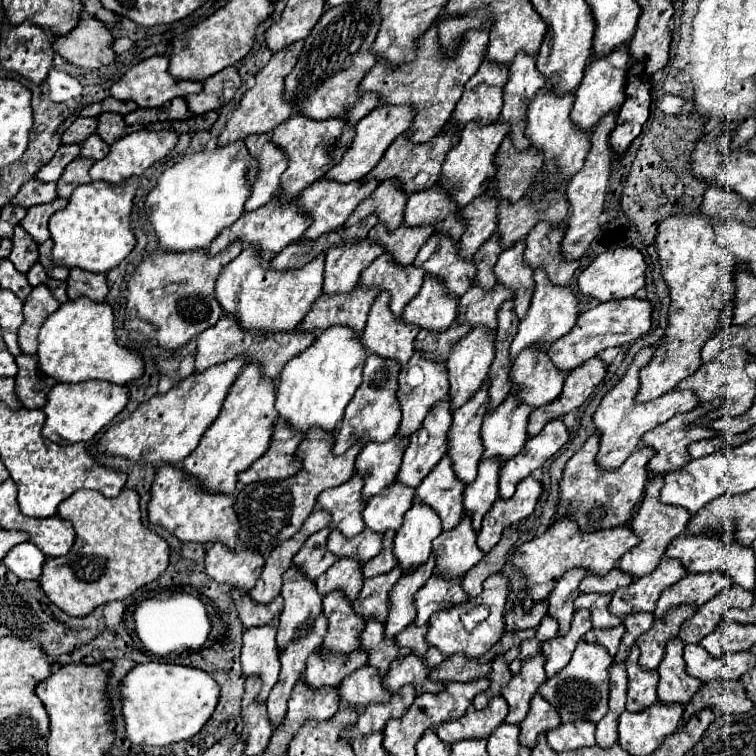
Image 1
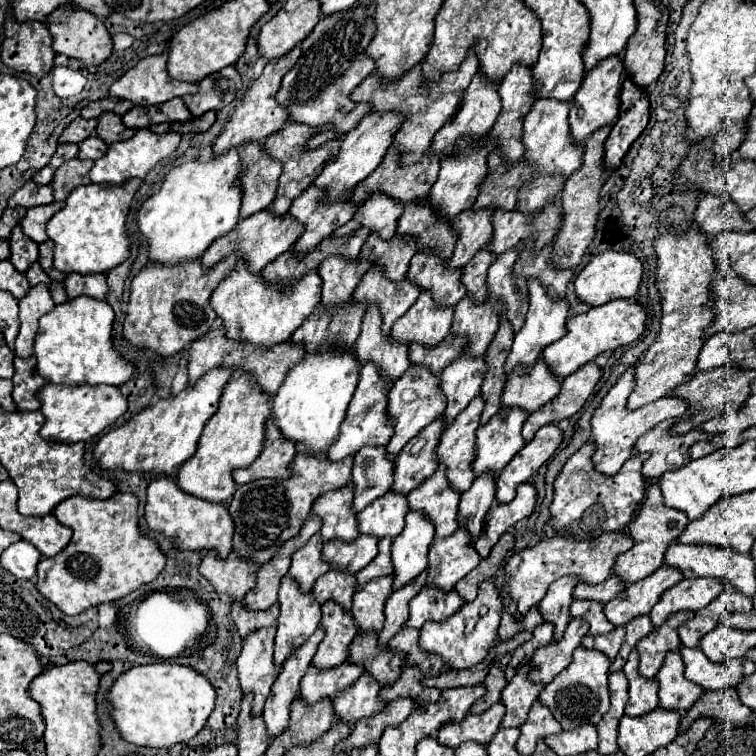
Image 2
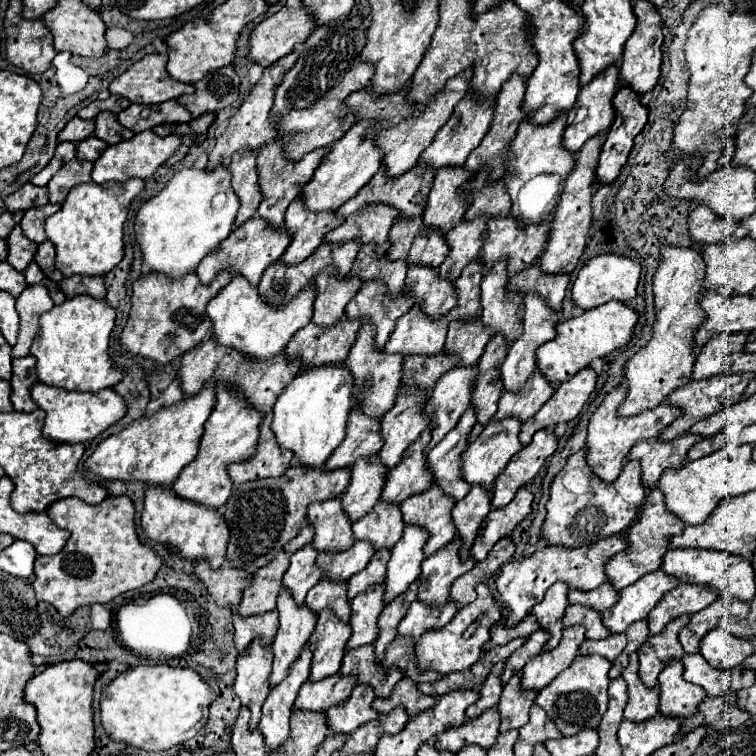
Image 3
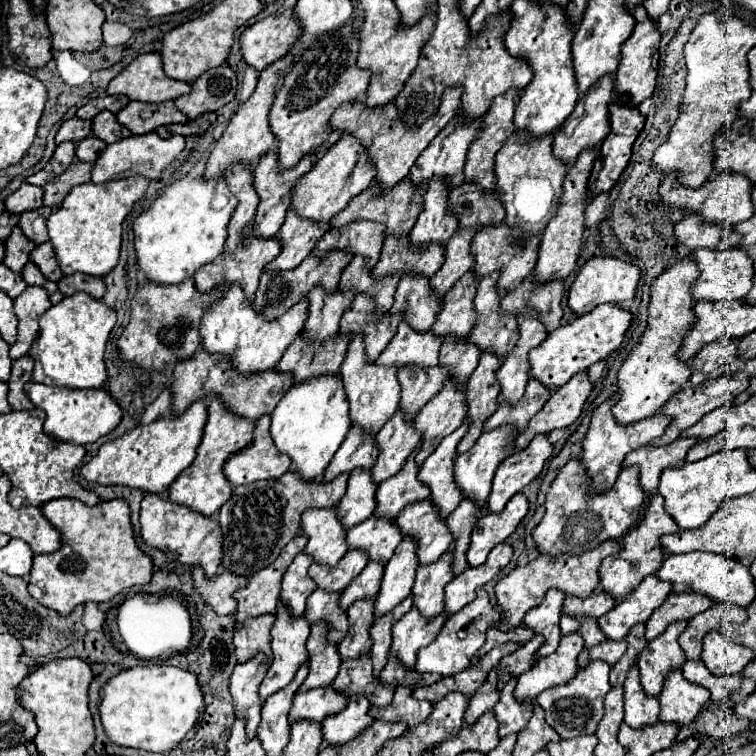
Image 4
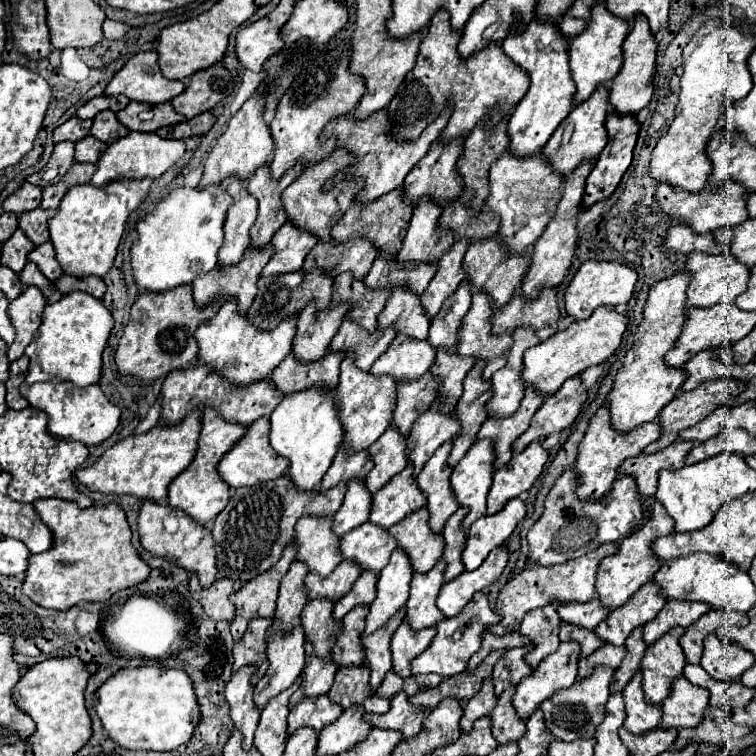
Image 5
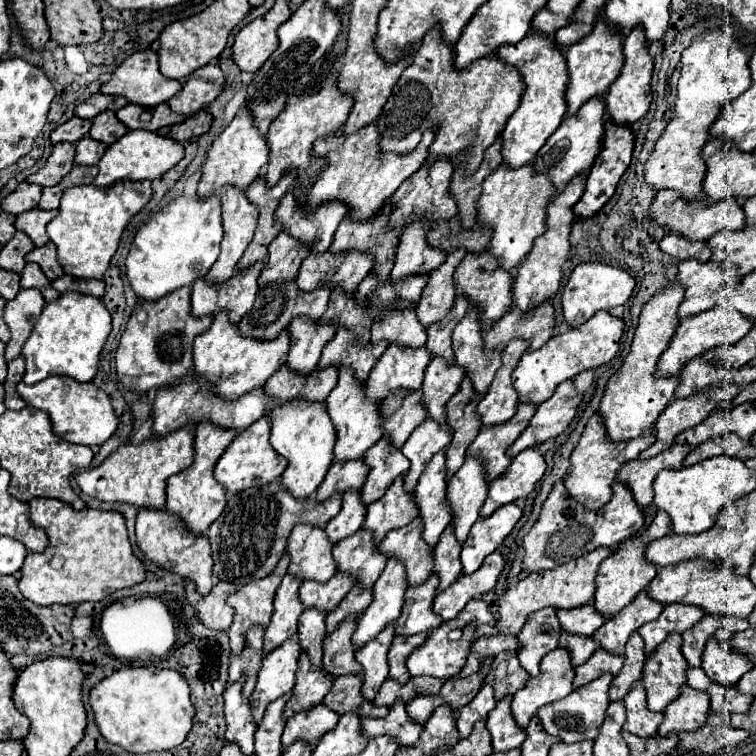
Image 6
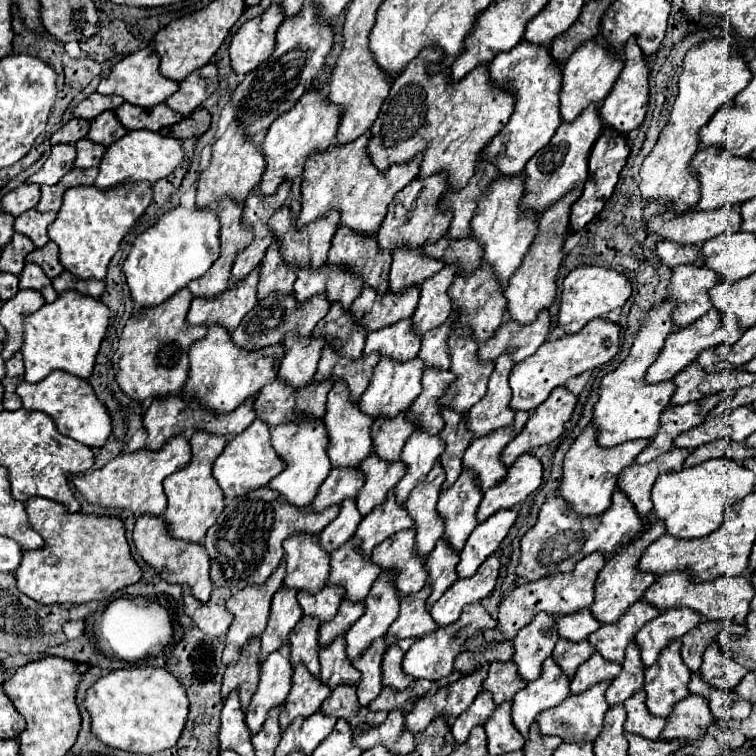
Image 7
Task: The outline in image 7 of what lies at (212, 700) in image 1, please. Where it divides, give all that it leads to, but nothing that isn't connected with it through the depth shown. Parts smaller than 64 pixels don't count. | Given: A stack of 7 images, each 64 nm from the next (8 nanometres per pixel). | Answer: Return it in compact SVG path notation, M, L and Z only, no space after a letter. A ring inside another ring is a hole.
M124 668L102 676L86 692L86 708L92 718L92 732L106 746L136 754L152 754L172 748L186 726L186 688L164 668Z

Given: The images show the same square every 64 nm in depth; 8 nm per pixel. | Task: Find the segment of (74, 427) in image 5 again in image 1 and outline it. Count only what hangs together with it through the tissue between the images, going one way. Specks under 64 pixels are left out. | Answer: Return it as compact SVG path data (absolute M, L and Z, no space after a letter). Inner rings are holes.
M88 380L80 384L56 384L50 394L48 402L44 406L46 412L46 424L42 428L44 438L60 436L66 444L74 442L86 442L92 436L96 436L106 424L112 422L116 414L124 410L128 402L128 388L104 380Z

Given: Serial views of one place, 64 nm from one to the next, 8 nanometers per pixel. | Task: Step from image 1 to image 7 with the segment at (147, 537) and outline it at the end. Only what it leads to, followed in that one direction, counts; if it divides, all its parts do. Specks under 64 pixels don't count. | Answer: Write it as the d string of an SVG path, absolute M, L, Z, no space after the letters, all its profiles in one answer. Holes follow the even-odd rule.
M46 498L26 500L30 526L44 538L44 548L28 550L16 570L16 584L22 594L40 604L84 604L110 598L116 590L136 584L142 568L130 554L124 524L116 516L70 514L60 502Z

